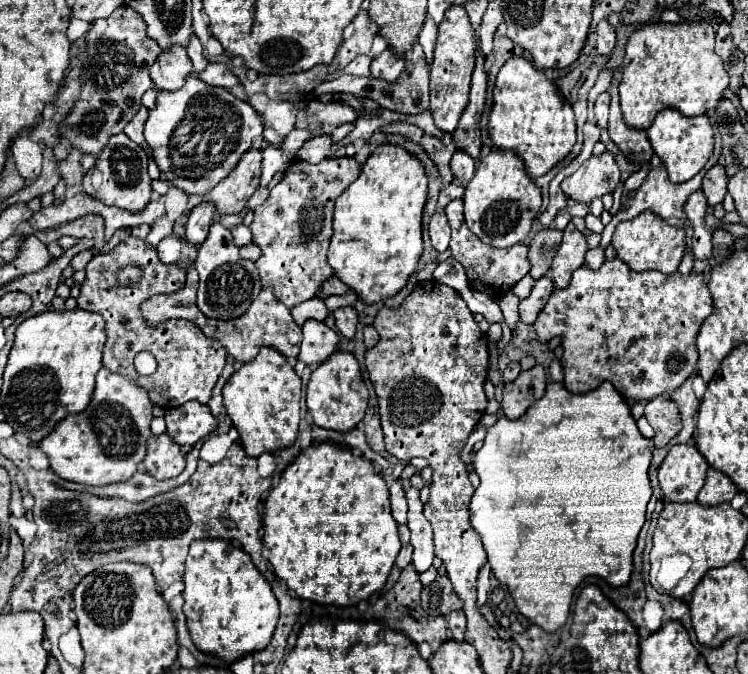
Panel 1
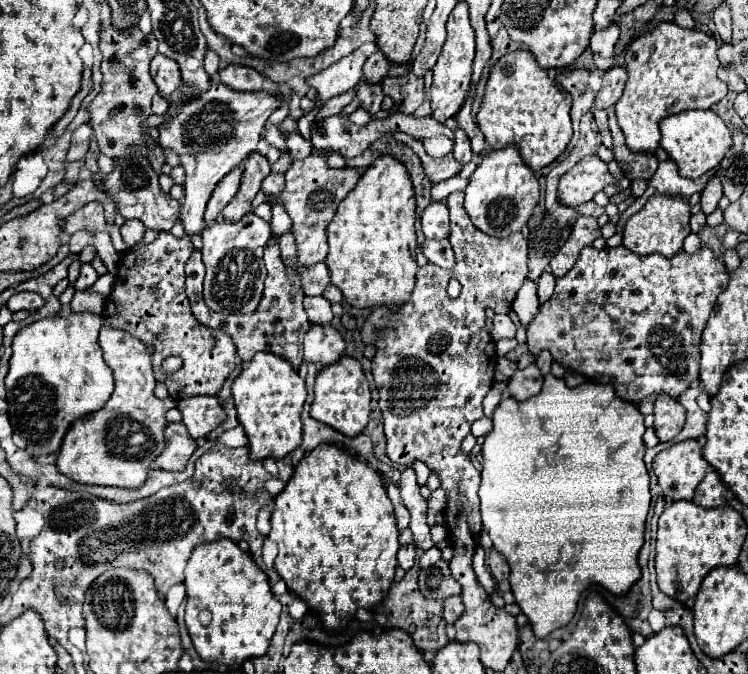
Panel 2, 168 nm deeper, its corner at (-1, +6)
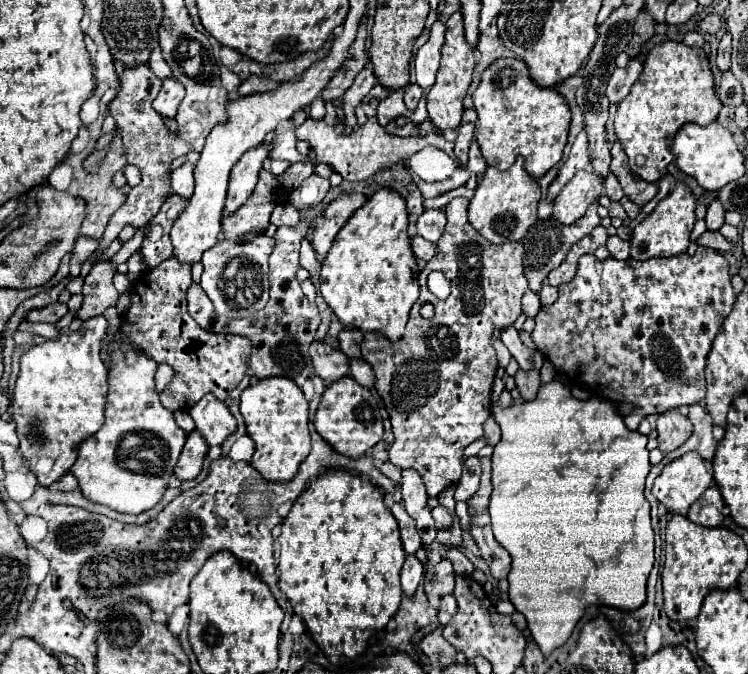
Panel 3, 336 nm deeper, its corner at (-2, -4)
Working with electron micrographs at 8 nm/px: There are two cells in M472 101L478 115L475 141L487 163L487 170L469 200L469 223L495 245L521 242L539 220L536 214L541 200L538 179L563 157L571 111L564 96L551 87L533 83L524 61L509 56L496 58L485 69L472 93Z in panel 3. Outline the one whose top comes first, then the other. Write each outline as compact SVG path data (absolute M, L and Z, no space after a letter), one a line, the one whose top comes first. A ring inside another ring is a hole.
M496 58L482 73L472 101L478 115L475 141L487 166L506 171L521 157L524 170L538 180L562 159L571 121L568 103L555 89L533 83L522 59Z
M519 157L506 171L487 166L472 200L469 200L469 223L484 239L495 245L521 242L528 230L539 220L536 208L541 200L540 185L538 180L524 170L523 165L524 158Z

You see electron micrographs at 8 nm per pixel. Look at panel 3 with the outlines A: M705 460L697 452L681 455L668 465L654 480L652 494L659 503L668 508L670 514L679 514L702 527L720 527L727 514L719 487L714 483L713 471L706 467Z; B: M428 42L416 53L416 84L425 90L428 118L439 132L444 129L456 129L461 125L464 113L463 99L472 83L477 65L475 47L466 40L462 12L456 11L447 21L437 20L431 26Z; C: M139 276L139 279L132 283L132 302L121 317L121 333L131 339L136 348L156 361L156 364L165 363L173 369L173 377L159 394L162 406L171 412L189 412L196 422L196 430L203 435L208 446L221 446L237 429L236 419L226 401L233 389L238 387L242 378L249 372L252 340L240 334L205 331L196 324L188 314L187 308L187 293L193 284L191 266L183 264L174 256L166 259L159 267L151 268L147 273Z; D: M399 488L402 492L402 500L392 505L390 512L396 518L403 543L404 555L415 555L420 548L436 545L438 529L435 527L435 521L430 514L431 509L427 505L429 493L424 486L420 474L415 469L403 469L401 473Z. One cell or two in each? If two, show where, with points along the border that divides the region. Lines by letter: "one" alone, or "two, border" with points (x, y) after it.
A: two, border (713, 482), (688, 508), (685, 516)
B: two, border (443, 22), (444, 40), (441, 45), (438, 70), (434, 82), (425, 90)
C: two, border (225, 402), (212, 392), (208, 392), (189, 411)
D: two, border (401, 501), (403, 508), (413, 520), (415, 529), (420, 535), (421, 543), (424, 546)

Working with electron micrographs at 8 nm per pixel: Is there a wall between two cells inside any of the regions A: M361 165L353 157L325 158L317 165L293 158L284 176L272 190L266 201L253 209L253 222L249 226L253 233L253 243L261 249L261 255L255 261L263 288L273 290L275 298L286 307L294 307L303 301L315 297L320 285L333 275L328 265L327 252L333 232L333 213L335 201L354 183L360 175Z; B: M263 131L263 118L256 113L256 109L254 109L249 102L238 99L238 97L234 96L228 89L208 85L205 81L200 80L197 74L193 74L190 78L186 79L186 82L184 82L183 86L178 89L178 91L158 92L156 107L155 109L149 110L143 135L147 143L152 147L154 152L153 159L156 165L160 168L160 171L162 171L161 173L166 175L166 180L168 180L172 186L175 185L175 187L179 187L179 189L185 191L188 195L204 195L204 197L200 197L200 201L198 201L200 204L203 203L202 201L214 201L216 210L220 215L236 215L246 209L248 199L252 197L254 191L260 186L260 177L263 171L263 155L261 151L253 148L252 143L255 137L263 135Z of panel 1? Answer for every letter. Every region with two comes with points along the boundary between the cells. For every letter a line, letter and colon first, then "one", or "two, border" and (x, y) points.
A: one
B: two, border (252, 148), (238, 160), (222, 180), (212, 189), (202, 194)

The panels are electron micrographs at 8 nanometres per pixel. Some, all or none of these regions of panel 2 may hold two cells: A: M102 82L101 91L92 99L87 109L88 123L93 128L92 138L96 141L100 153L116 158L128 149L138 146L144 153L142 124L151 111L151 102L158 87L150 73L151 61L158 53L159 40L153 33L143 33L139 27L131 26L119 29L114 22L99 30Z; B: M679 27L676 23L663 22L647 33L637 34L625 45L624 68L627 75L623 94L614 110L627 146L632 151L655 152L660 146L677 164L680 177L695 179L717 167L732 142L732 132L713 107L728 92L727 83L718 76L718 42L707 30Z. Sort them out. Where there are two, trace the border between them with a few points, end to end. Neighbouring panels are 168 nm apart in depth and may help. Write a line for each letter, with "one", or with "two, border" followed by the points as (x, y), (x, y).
A: one
B: two, border (712, 109), (687, 109), (665, 116), (658, 123), (660, 145)

